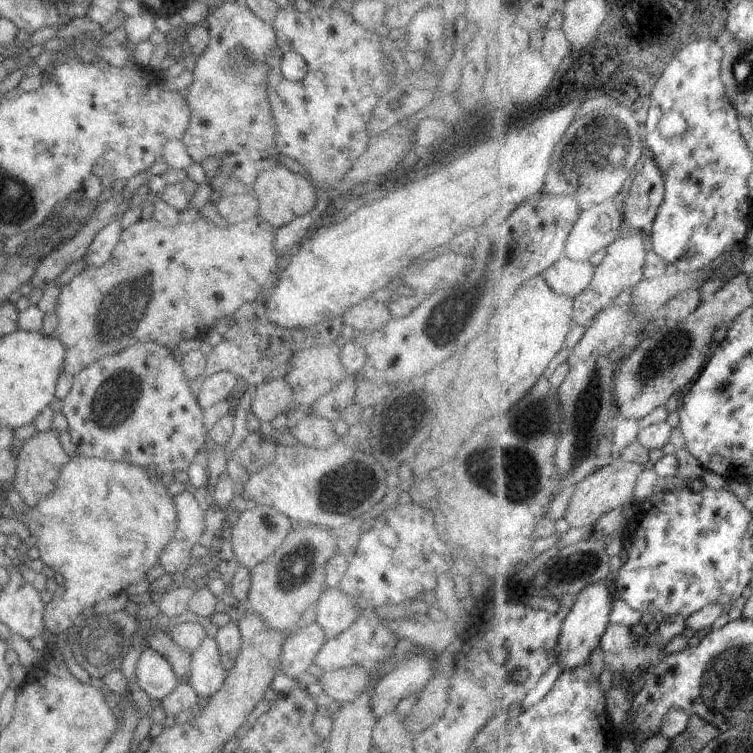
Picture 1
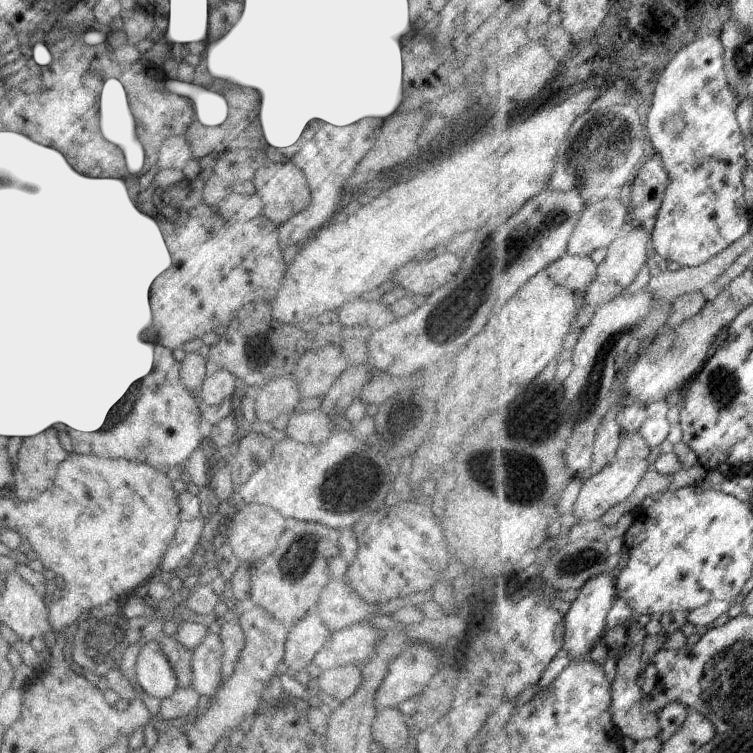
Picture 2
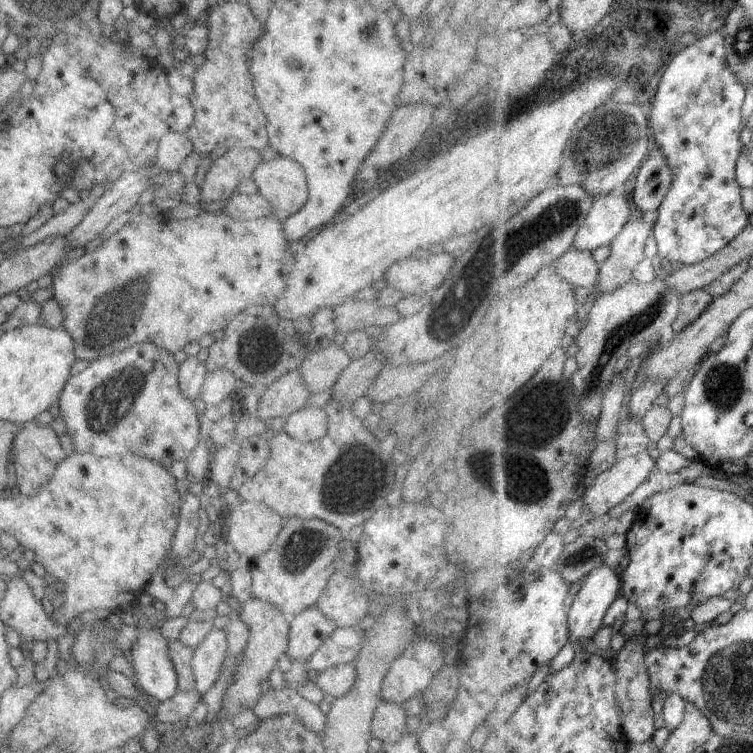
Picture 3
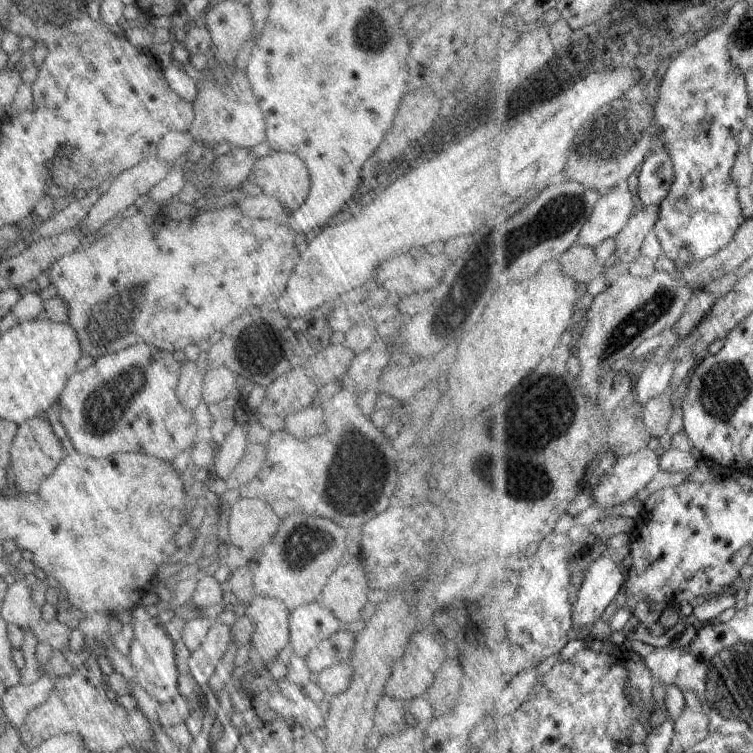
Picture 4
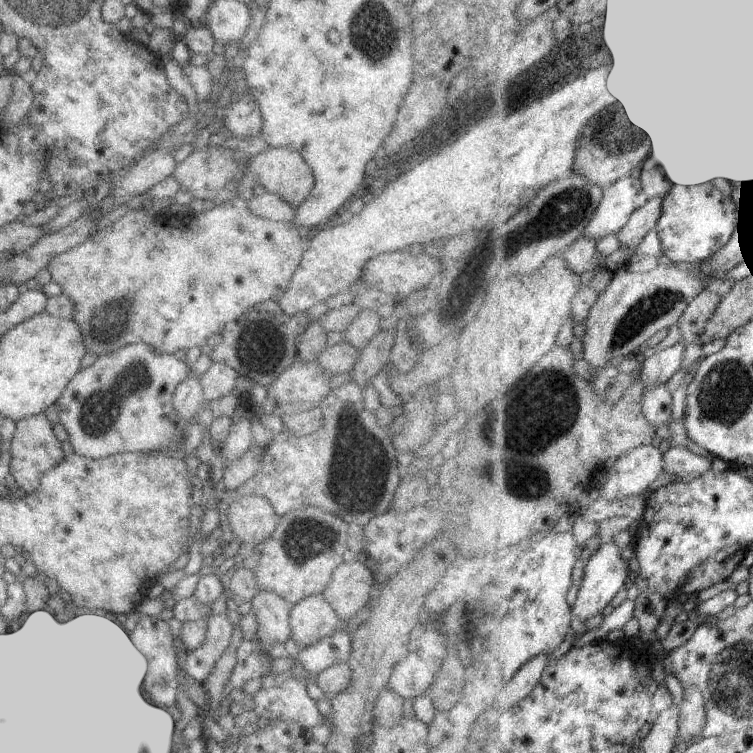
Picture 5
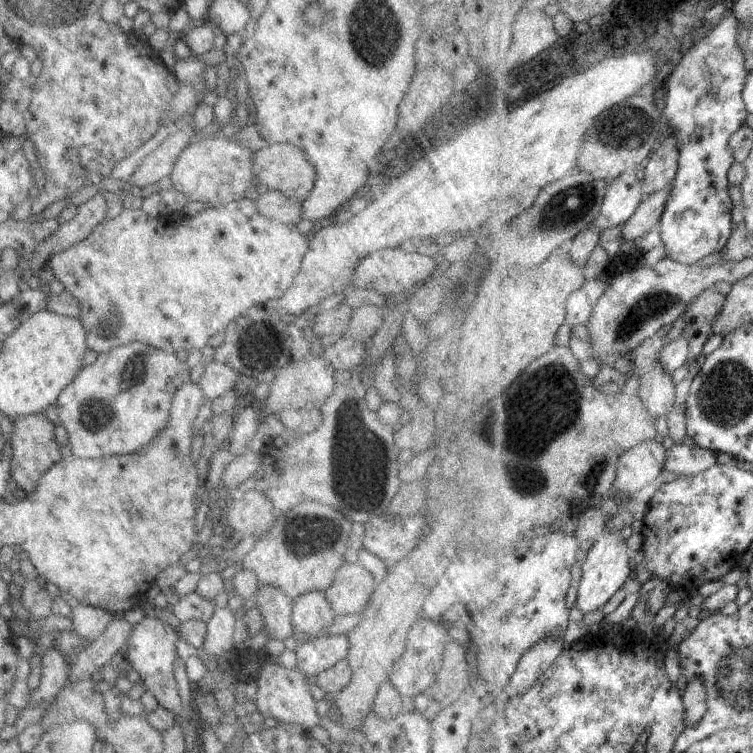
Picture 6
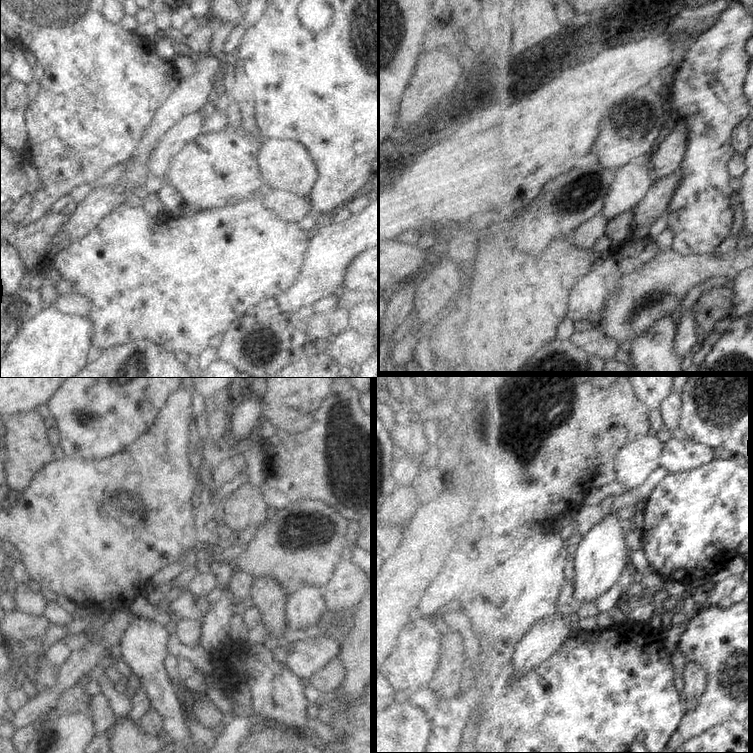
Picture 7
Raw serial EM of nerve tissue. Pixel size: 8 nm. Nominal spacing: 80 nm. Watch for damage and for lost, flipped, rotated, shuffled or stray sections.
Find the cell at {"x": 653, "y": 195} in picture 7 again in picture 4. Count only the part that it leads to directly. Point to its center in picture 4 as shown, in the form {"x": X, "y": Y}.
{"x": 629, "y": 242}

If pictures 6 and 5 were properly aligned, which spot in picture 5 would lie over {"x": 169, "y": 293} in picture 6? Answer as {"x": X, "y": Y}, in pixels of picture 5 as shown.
{"x": 169, "y": 293}

